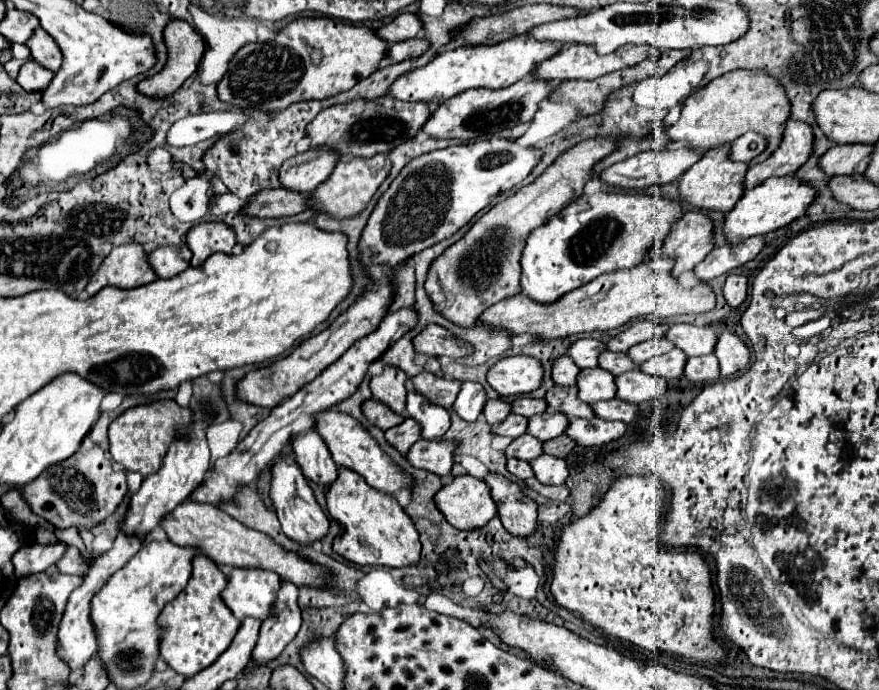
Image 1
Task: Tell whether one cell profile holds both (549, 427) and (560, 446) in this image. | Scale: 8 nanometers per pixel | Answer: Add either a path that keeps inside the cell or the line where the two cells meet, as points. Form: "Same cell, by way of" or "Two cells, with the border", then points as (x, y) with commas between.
Two cells, with the border (543, 444), (545, 443), (545, 441), (550, 441), (551, 439), (555, 439), (555, 437), (559, 437), (559, 435), (565, 434)

